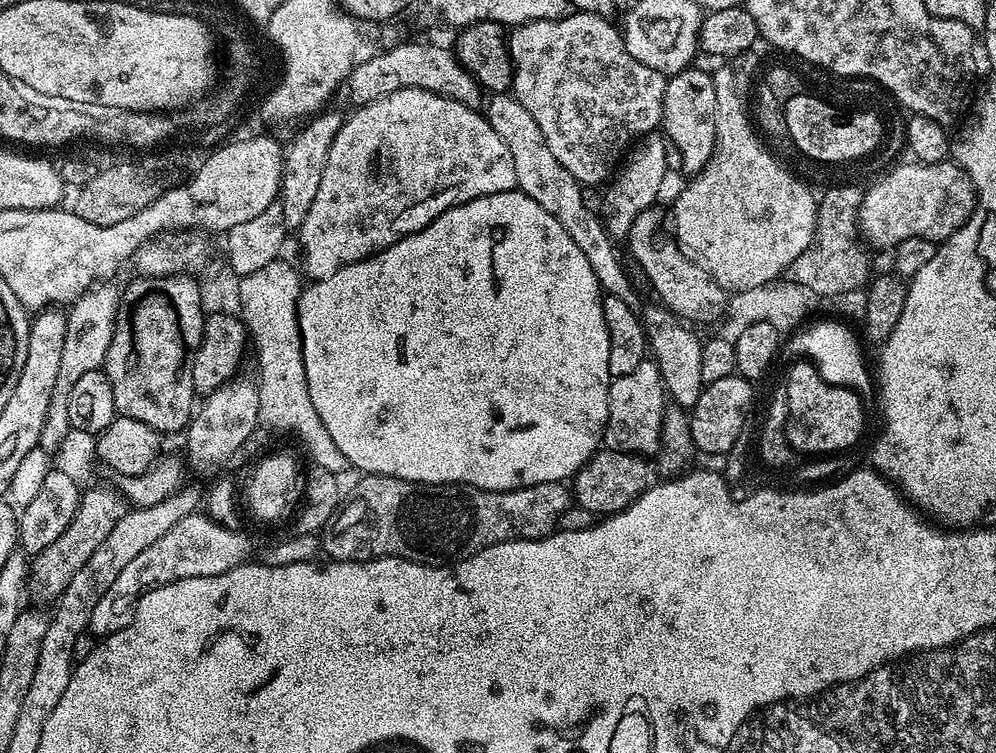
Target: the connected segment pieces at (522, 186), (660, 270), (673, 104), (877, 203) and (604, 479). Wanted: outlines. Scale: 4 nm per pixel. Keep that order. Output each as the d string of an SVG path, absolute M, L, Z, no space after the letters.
M498 92L489 95L487 99L488 127L494 130L494 134L498 134L498 138L502 138L502 142L506 142L506 146L512 152L516 188L525 192L530 198L534 198L534 202L538 202L542 210L558 218L558 222L562 224L562 230L566 230L566 234L570 234L570 238L578 242L578 250L586 254L586 262L590 262L601 289L607 295L622 298L627 304L635 305L636 288L633 281L630 280L624 284L626 276L620 276L625 265L622 264L616 268L616 263L621 260L621 257L618 256L612 260L617 249L614 248L608 252L608 248L614 242L607 227L596 217L597 213L593 209L582 206L580 181L572 177L570 170L566 170L566 166L562 166L562 162L558 162L554 154L550 154L550 146L546 146L546 138L542 138L542 130L538 130L538 122L534 122L530 110L526 110L526 106L522 106L522 102L518 102L516 97L508 92Z
M647 206L641 210L641 212L633 218L632 225L629 228L629 232L626 237L626 243L632 247L632 256L640 263L642 271L648 275L648 280L652 283L654 291L660 295L659 303L663 305L669 312L673 312L680 318L688 317L692 320L702 320L710 317L712 314L718 313L723 309L726 292L721 288L687 252L676 242L675 239L666 237L660 233L660 227L664 224L664 216L659 212L656 206Z
M689 66L676 76L667 77L664 85L664 114L662 131L667 143L676 147L680 168L687 174L701 172L716 149L714 126L714 84L712 72Z
M917 162L907 164L903 171L895 172L895 175L888 176L884 183L875 186L875 191L871 192L863 210L864 228L867 229L868 236L871 236L877 244L884 244L888 247L893 240L900 240L900 237L908 239L918 238L931 240L933 242L951 241L953 236L950 230L958 232L965 221L972 215L976 207L977 195L970 191L969 182L966 182L968 173L955 162L937 162L934 164L925 164Z
M601 447L580 467L570 487L577 505L593 511L597 518L615 516L629 508L634 501L653 483L654 468L643 455L631 450Z

